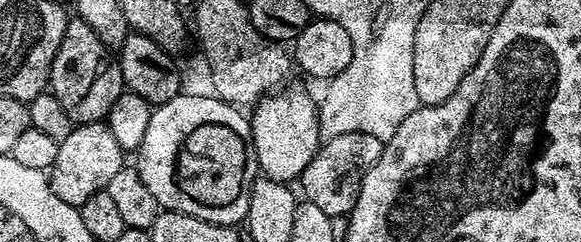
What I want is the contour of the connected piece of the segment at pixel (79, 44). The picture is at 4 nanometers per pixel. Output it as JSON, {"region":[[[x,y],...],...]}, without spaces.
{"region":[[[73,16],[66,21],[59,52],[55,52],[55,60],[51,64],[48,89],[57,97],[59,104],[63,104],[67,116],[71,116],[75,124],[108,119],[111,104],[115,104],[123,93],[121,66],[116,57],[79,17]]]}

